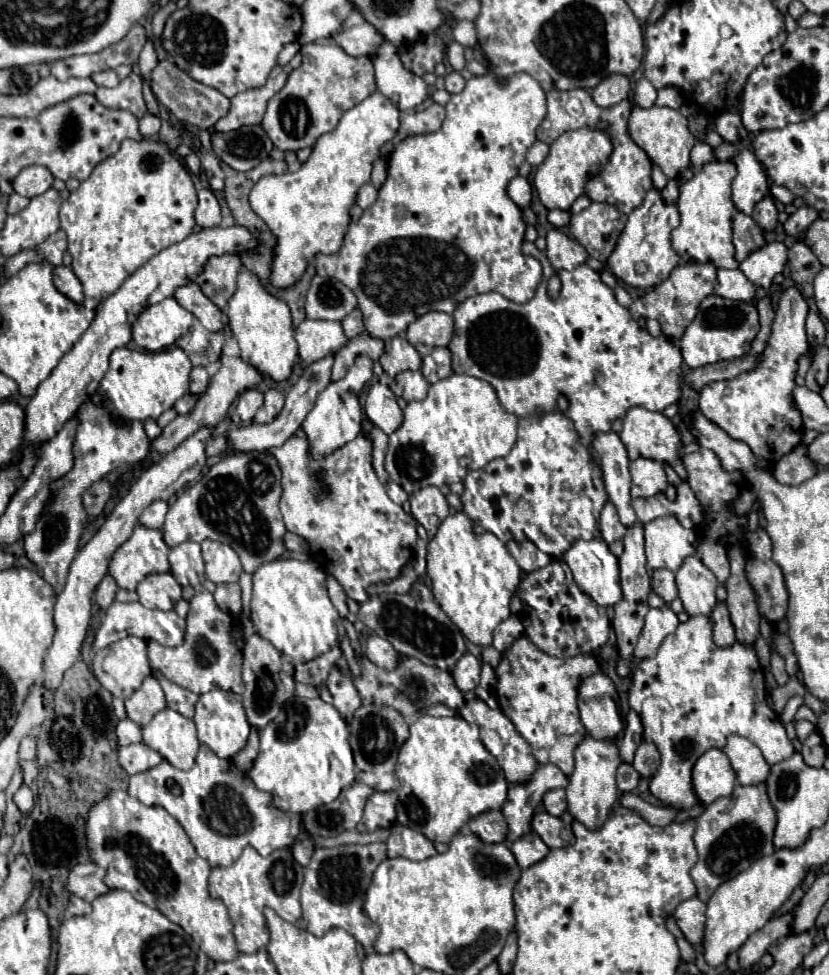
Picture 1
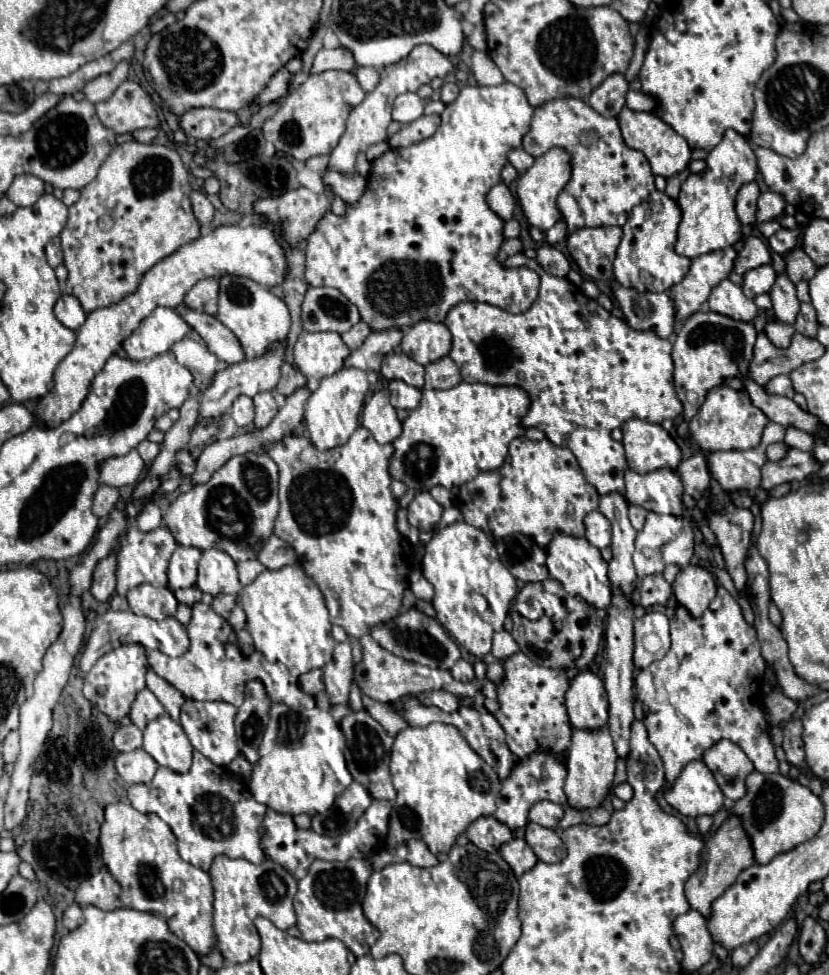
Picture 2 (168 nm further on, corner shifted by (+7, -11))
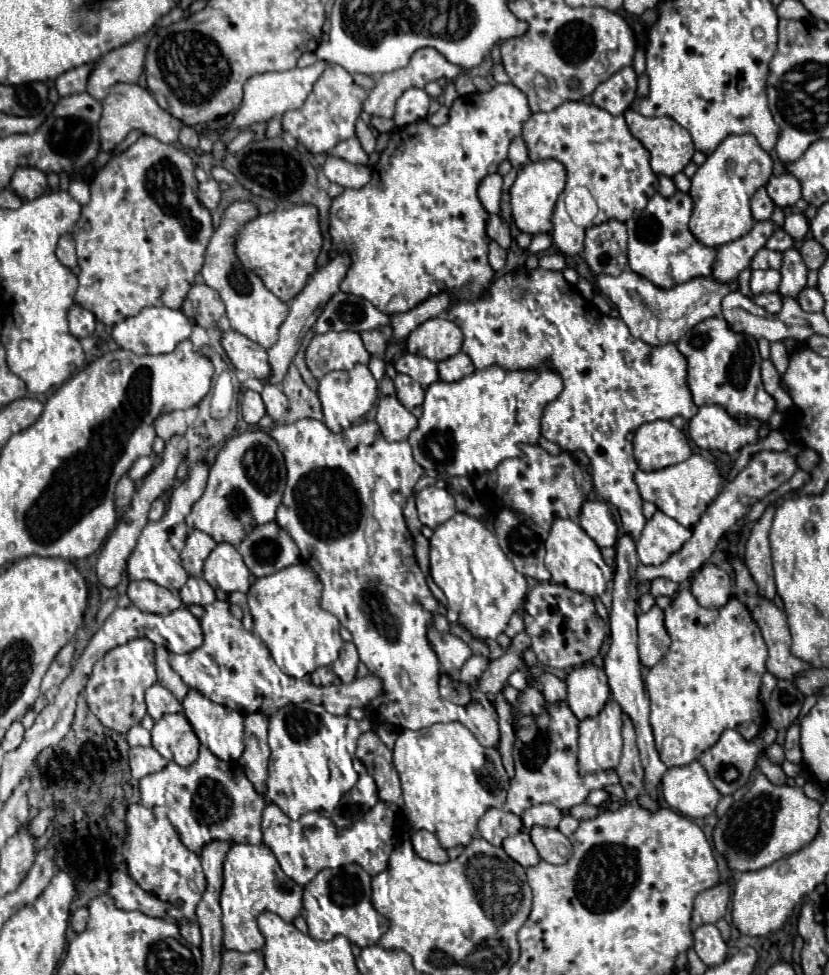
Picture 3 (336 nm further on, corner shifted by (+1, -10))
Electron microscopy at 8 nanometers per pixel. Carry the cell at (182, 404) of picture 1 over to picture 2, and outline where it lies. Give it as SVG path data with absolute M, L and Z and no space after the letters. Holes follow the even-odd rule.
M172 409L172 411L168 411L166 415L162 415L162 417L156 421L156 427L158 427L160 431L168 431L176 421L178 421L178 409Z

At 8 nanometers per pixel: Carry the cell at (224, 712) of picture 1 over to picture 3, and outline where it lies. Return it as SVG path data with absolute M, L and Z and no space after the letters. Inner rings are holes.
M190 690L186 694L186 698L182 700L184 706L184 714L190 720L196 736L200 738L200 742L210 748L212 754L216 754L220 760L226 762L236 762L242 756L244 750L244 724L242 724L242 714L236 710L228 710L226 706L220 706L216 702L212 702L210 698L202 696L198 690Z

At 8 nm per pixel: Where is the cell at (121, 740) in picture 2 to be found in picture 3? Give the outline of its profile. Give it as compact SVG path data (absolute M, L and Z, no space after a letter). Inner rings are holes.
M140 724L130 728L126 738L128 738L130 746L150 746L150 732L146 728L142 728Z

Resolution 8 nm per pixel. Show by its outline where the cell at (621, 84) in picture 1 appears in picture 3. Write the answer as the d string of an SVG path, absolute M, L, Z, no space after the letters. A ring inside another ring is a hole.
M632 66L618 70L606 82L602 82L594 94L592 102L610 114L622 114L630 108L632 100L636 98L636 72Z

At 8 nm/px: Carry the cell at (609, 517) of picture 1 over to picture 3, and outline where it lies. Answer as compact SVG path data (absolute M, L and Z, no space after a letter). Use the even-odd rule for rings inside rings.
M586 500L580 510L578 524L584 532L600 546L614 546L618 538L618 524L608 508L606 502L600 500Z

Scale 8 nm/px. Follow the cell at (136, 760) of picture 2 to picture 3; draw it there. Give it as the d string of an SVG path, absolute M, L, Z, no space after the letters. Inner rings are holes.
M152 746L130 748L130 770L136 780L140 780L152 772L160 772L166 764L168 764L168 760L164 760Z

